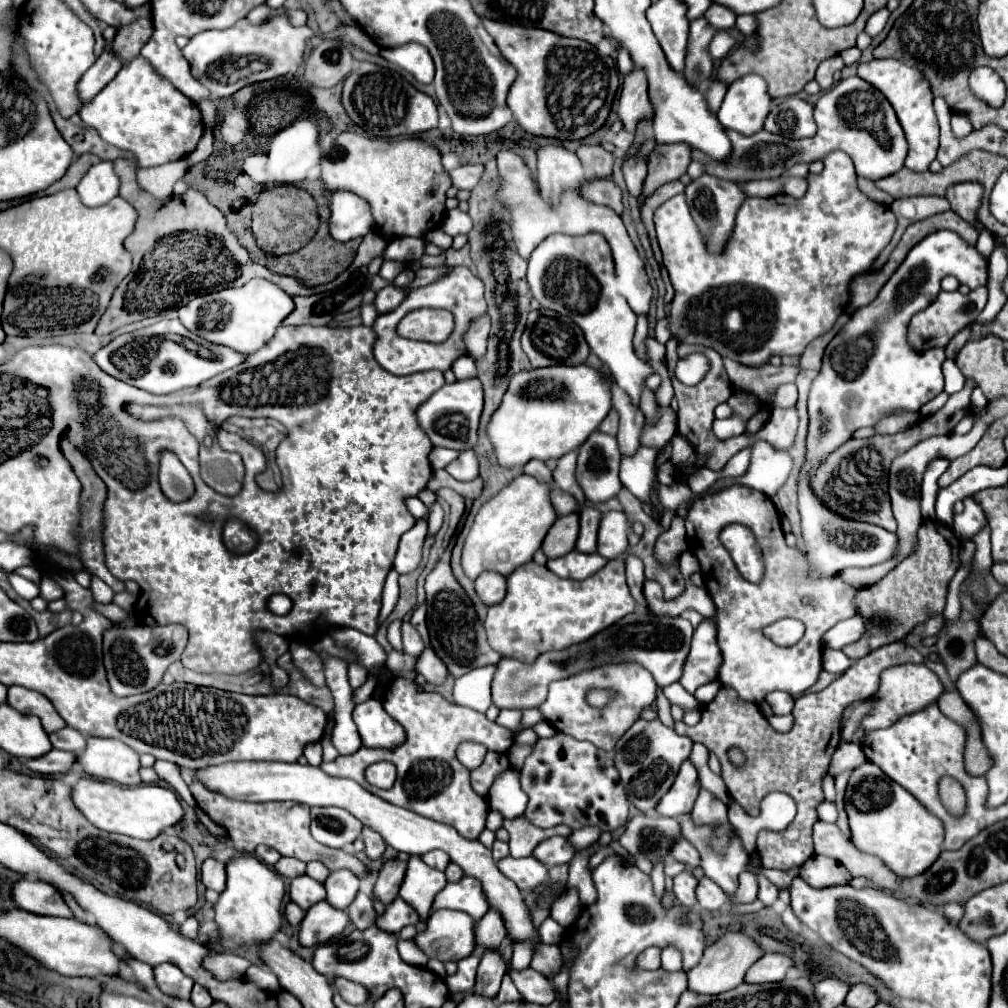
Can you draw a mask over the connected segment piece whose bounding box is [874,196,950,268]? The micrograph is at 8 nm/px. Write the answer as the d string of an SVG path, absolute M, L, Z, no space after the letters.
M916 196L916 198L900 198L900 200L894 200L890 210L894 212L896 220L898 220L898 228L894 232L894 238L892 242L886 246L886 254L880 254L874 262L874 268L882 268L890 256L890 252L896 248L896 244L900 242L904 230L918 222L918 220L924 220L924 218L930 218L934 214L940 214L940 212L946 212L950 210L950 202L946 198L940 198L940 196Z

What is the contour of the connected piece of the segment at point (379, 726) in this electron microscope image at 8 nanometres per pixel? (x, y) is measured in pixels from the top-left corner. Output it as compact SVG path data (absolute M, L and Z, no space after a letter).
M368 698L366 702L356 704L352 716L364 748L394 750L406 740L404 728L394 718L390 718L378 698Z

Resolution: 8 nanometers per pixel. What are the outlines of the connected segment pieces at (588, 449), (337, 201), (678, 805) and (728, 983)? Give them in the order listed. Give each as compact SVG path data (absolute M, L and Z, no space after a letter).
M592 432L580 446L576 480L582 486L586 502L606 502L622 488L618 478L620 450L614 436Z
M334 192L330 202L330 236L346 242L372 230L372 214L366 200L350 192Z
M686 760L680 766L680 772L678 772L672 788L660 798L654 812L658 816L682 816L682 814L688 814L692 810L692 806L694 806L696 796L698 796L698 788L700 788L700 782L698 782L696 770Z
M724 934L716 944L704 950L702 960L688 972L688 990L696 994L722 994L744 982L746 970L762 956L762 950L744 934Z

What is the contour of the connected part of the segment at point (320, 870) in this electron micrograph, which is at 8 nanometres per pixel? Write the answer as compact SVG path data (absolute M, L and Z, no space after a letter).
M308 862L306 874L310 874L310 878L314 878L314 880L318 880L318 882L324 882L330 872L328 872L328 868L326 868L322 862Z

